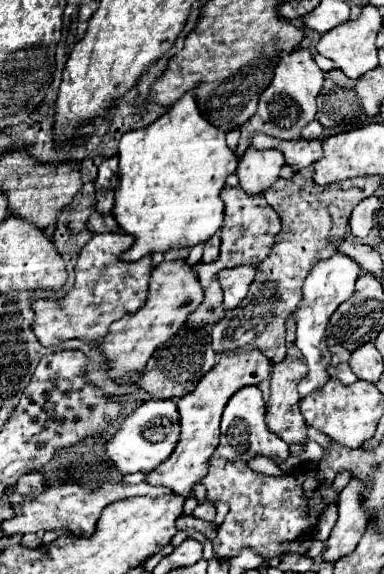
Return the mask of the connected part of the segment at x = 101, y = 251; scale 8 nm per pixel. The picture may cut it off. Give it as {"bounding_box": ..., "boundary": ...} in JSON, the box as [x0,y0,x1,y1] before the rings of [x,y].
{"bounding_box":[32,233,152,347],"boundary":[[[128,233],[94,235],[80,251],[76,263],[74,289],[58,303],[54,301],[32,303],[32,309],[36,311],[32,329],[44,347],[58,345],[58,341],[64,339],[82,339],[82,341],[104,339],[104,335],[108,335],[108,329],[114,321],[142,307],[142,303],[146,301],[146,291],[152,271],[152,255],[142,257],[140,261],[134,263],[126,263],[122,259],[122,253],[132,247],[132,241],[134,239]]]}

